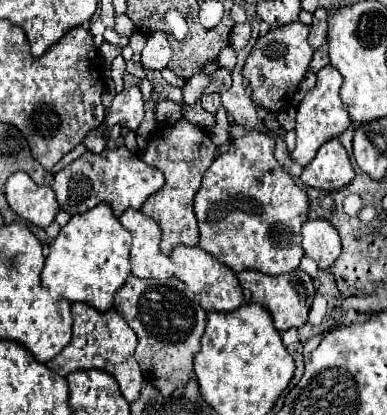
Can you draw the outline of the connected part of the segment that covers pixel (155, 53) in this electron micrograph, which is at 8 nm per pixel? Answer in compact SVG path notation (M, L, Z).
M157 31L147 37L147 43L141 51L141 63L147 69L163 69L171 59L171 47L167 43L167 33Z

